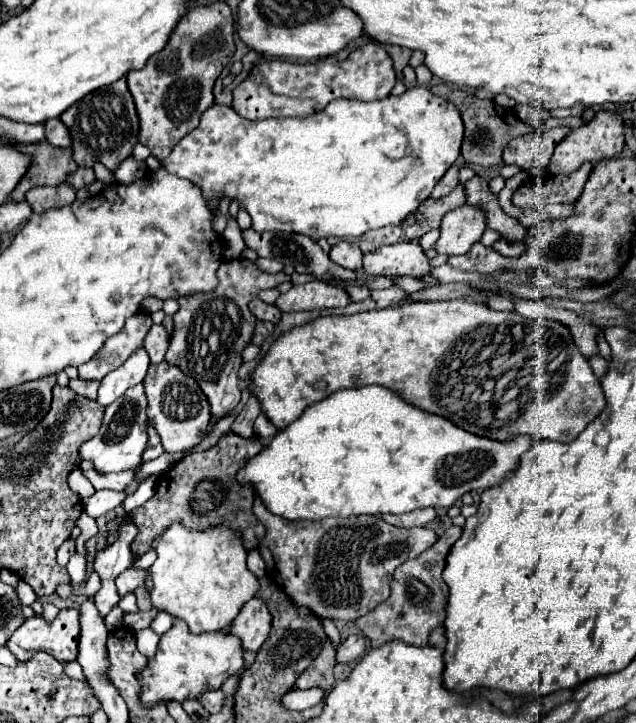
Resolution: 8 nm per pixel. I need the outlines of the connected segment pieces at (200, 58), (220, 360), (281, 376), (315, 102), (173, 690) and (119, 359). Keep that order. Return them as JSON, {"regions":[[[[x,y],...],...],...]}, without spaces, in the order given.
{"regions":[[[[214,2],[214,4],[206,4],[206,6],[196,6],[190,12],[186,12],[180,18],[180,22],[176,24],[174,32],[170,34],[168,44],[160,52],[156,52],[154,56],[150,56],[144,68],[130,70],[126,74],[128,88],[134,96],[136,110],[138,110],[138,116],[140,116],[138,142],[148,146],[152,156],[156,156],[158,160],[164,160],[172,152],[172,146],[184,134],[188,134],[190,130],[194,130],[198,126],[200,116],[214,102],[212,86],[214,86],[216,78],[220,76],[222,68],[230,62],[234,50],[236,50],[236,46],[234,46],[234,18],[232,18],[232,12],[230,12],[226,2]]],[[[246,258],[222,262],[216,276],[218,286],[212,292],[188,294],[184,298],[178,298],[180,310],[174,314],[174,332],[170,336],[170,346],[166,352],[166,362],[180,366],[184,374],[192,374],[192,378],[196,378],[198,386],[210,402],[212,422],[228,416],[240,402],[240,354],[244,346],[250,344],[250,336],[256,324],[256,318],[248,310],[248,302],[256,298],[260,290],[276,288],[278,284],[290,280],[284,272],[260,272],[256,264]]],[[[462,298],[448,300],[448,302],[404,302],[398,306],[390,306],[390,308],[382,308],[382,310],[368,310],[368,312],[360,312],[360,314],[352,314],[352,316],[322,316],[308,324],[296,326],[296,328],[284,332],[280,338],[276,338],[272,342],[270,350],[260,360],[260,364],[252,370],[248,390],[250,390],[250,394],[254,394],[258,398],[262,412],[278,430],[284,430],[288,424],[292,424],[304,412],[306,406],[310,406],[318,400],[324,400],[324,396],[328,396],[340,388],[358,388],[358,386],[366,386],[366,384],[378,384],[378,386],[394,390],[408,404],[412,404],[420,410],[426,410],[430,414],[442,416],[442,418],[450,420],[452,424],[456,424],[458,428],[472,432],[476,436],[482,436],[482,438],[508,442],[518,434],[526,434],[536,440],[572,442],[588,426],[588,422],[592,422],[606,406],[600,380],[594,376],[588,360],[580,358],[580,352],[576,350],[576,346],[572,346],[572,338],[568,338],[568,330],[564,330],[564,326],[560,326],[558,322],[550,322],[544,326],[522,324],[522,322],[524,322],[524,318],[518,314],[496,312],[484,304],[474,304],[474,302],[468,302]]],[[[366,44],[362,50],[352,50],[340,66],[332,58],[314,64],[294,64],[284,60],[258,62],[250,76],[234,88],[232,108],[248,120],[260,120],[266,116],[308,116],[338,98],[382,100],[390,94],[394,84],[396,74],[386,50],[378,44]]],[[[174,620],[174,626],[160,638],[156,654],[148,660],[140,676],[140,702],[142,706],[158,706],[170,700],[184,702],[200,698],[208,690],[218,690],[228,676],[242,670],[240,642],[226,632],[202,632],[192,634],[182,620]]],[[[138,312],[132,318],[128,318],[128,322],[120,334],[108,338],[108,342],[102,346],[102,350],[92,360],[78,366],[80,378],[100,382],[108,372],[112,372],[120,364],[124,364],[126,358],[138,346],[142,346],[144,336],[148,334],[150,326],[152,326],[152,318],[144,312]]]]}

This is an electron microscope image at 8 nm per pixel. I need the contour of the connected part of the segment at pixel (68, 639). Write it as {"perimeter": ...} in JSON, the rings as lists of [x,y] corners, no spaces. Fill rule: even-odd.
{"perimeter":[[[60,610],[56,620],[52,624],[46,624],[46,620],[42,616],[32,616],[28,620],[24,620],[24,624],[10,636],[8,640],[8,650],[14,654],[16,660],[24,662],[30,660],[36,652],[44,650],[48,654],[52,654],[56,660],[60,662],[70,662],[76,660],[78,654],[78,638],[80,638],[80,622],[78,622],[78,610]]]}

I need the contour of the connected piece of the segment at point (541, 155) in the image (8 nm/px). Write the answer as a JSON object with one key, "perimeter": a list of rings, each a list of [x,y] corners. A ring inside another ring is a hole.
{"perimeter":[[[556,126],[552,130],[546,130],[542,136],[520,136],[508,142],[504,148],[504,164],[514,164],[520,170],[530,168],[544,168],[548,166],[552,152],[556,144],[570,132],[566,126]]]}

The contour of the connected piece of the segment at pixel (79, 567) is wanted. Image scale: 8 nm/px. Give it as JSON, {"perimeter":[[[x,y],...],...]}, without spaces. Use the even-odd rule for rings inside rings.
{"perimeter":[[[74,552],[66,568],[68,568],[68,574],[72,578],[72,584],[82,584],[86,580],[86,560],[82,554]]]}

